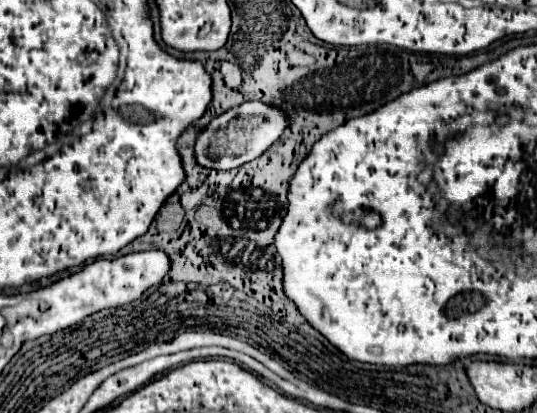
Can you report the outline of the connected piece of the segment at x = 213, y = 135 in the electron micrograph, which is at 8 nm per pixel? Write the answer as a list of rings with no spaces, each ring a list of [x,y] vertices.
[[[246,101],[216,117],[196,141],[196,161],[202,167],[234,169],[262,155],[284,131],[286,115],[262,101]]]

